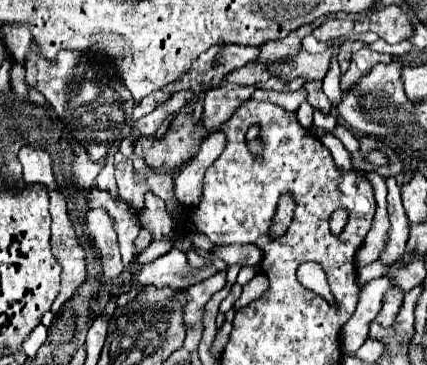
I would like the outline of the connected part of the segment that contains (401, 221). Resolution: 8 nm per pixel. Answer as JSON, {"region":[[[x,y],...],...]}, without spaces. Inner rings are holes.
{"region":[[[387,178],[387,186],[389,186],[389,194],[387,194],[387,214],[389,214],[389,220],[391,220],[391,228],[387,232],[387,248],[379,256],[379,262],[383,262],[383,264],[395,262],[399,258],[399,254],[403,254],[403,248],[405,248],[407,238],[409,238],[407,214],[403,210],[401,198],[399,198],[401,190],[399,190],[395,178]]]}

